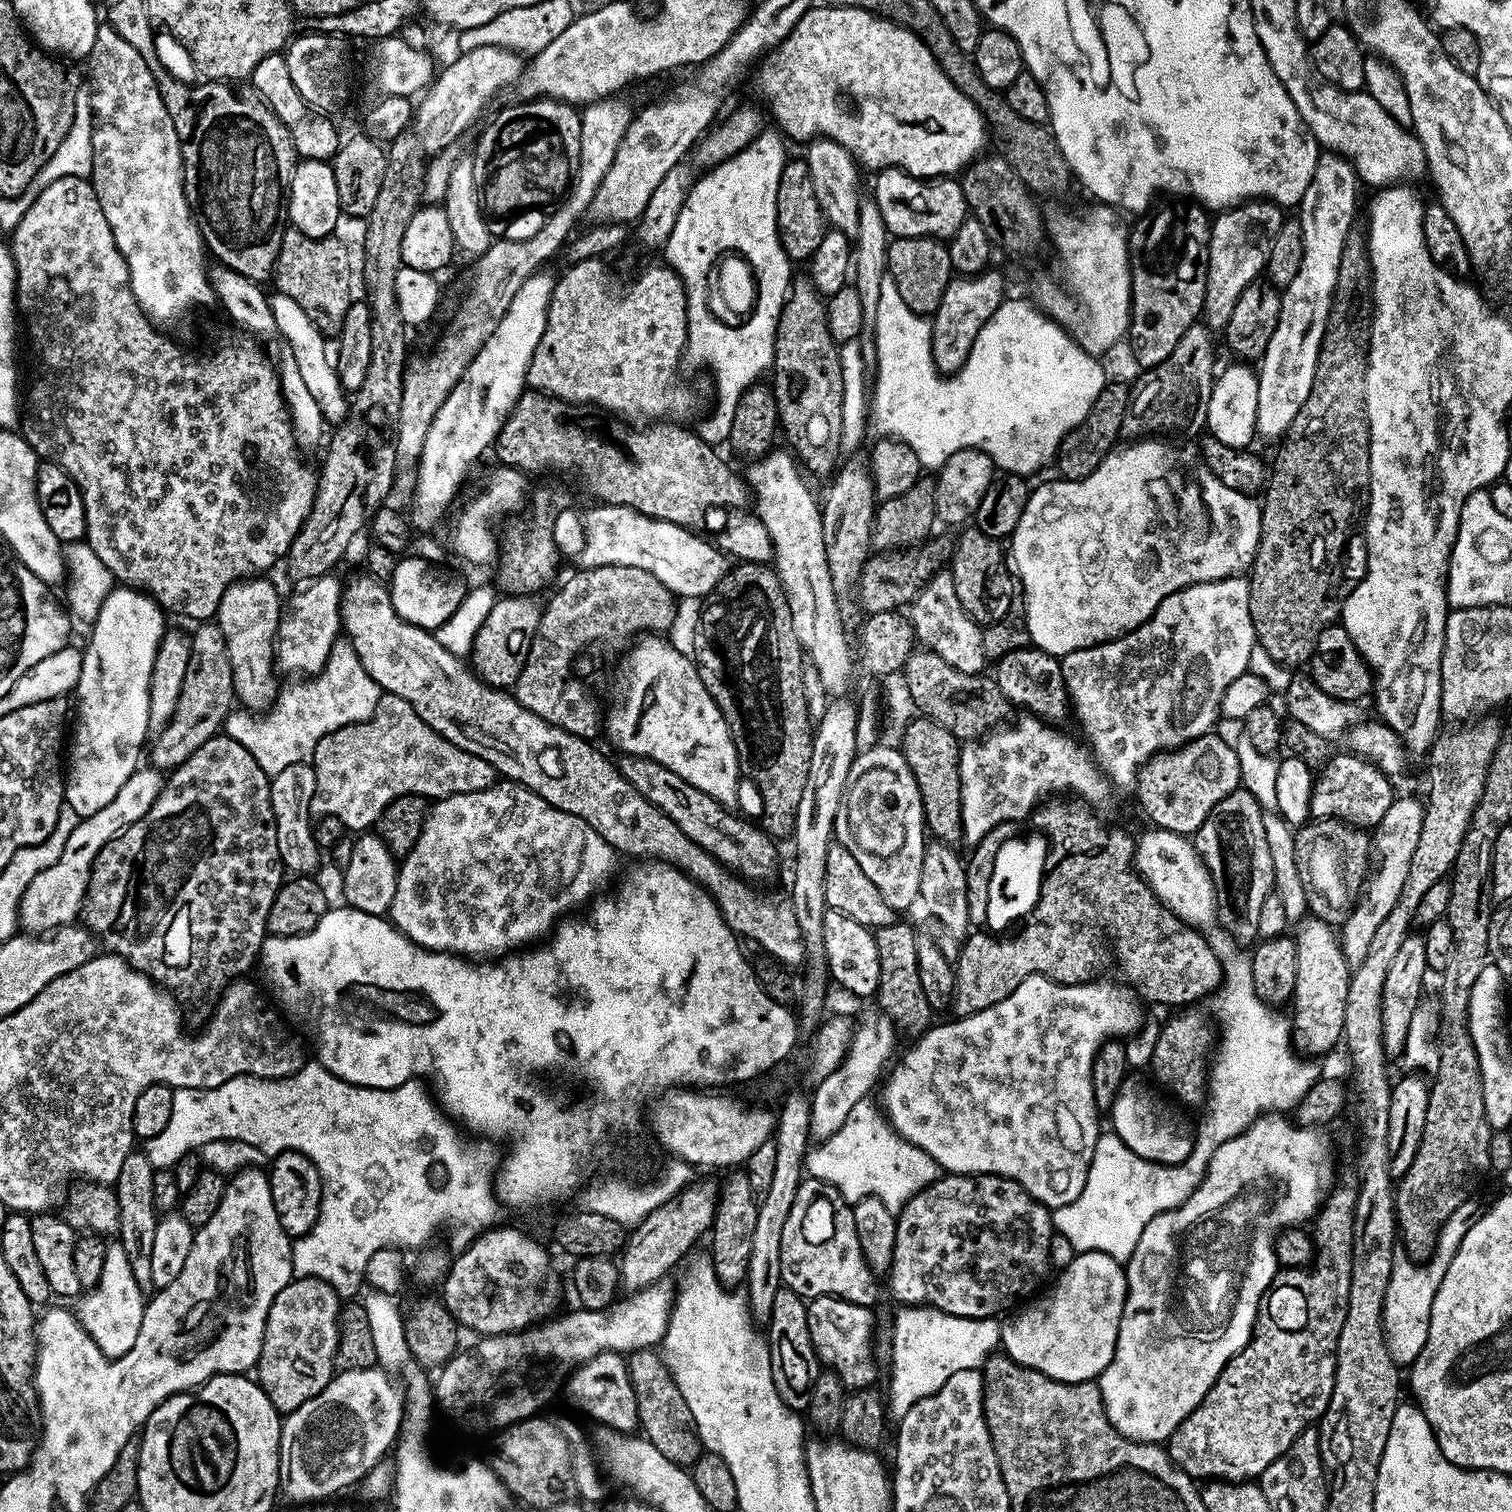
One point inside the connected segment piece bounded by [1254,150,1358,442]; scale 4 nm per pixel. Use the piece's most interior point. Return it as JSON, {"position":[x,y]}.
{"position":[1285,373]}

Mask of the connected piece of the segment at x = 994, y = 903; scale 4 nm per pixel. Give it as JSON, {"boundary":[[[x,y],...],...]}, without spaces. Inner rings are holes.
{"boundary":[[[1038,832],[1018,838],[1011,836],[1002,844],[994,858],[993,875],[989,883],[986,926],[993,933],[1007,931],[1014,922],[1025,919],[1032,912],[1040,897],[1041,882],[1044,880],[1045,859],[1048,857],[1049,841]]]}

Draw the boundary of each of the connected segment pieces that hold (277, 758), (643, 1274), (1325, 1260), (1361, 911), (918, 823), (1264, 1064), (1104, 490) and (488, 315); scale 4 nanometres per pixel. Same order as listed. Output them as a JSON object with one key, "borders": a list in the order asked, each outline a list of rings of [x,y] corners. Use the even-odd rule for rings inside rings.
{"borders":[[[[339,637],[331,652],[327,662],[320,673],[311,678],[301,680],[302,682],[292,682],[277,691],[276,699],[271,707],[265,712],[254,713],[249,709],[240,706],[228,713],[222,725],[223,735],[234,738],[238,746],[246,746],[246,750],[253,754],[254,760],[258,762],[264,773],[270,778],[277,776],[286,770],[286,766],[311,764],[314,750],[317,749],[318,742],[326,736],[340,729],[344,725],[357,724],[366,721],[373,716],[374,710],[380,701],[382,690],[366,673],[365,667],[358,659],[357,651],[347,637]]],[[[717,1181],[693,1182],[674,1198],[658,1206],[640,1224],[631,1229],[618,1256],[620,1287],[625,1293],[641,1292],[652,1284],[661,1283],[664,1275],[699,1242],[709,1235],[716,1213]]],[[[1333,1187],[1324,1201],[1319,1212],[1314,1217],[1314,1223],[1310,1228],[1310,1235],[1314,1245],[1315,1260],[1307,1270],[1304,1268],[1281,1267],[1272,1279],[1272,1286],[1268,1289],[1260,1306],[1260,1312],[1256,1316],[1256,1325],[1252,1327],[1252,1340],[1243,1350],[1224,1367],[1222,1374],[1210,1386],[1206,1398],[1202,1398],[1200,1405],[1185,1418],[1174,1430],[1174,1434],[1166,1441],[1166,1451],[1169,1458],[1182,1469],[1187,1476],[1197,1482],[1211,1482],[1213,1480],[1230,1480],[1233,1482],[1255,1481],[1298,1438],[1298,1434],[1305,1432],[1307,1428],[1313,1427],[1324,1415],[1326,1406],[1330,1402],[1330,1394],[1334,1390],[1334,1374],[1336,1373],[1336,1347],[1338,1346],[1338,1334],[1342,1334],[1342,1322],[1346,1322],[1346,1310],[1350,1302],[1350,1274],[1352,1270],[1352,1243],[1356,1237],[1356,1196],[1357,1189]]],[[[1412,796],[1393,799],[1390,810],[1382,814],[1382,822],[1374,829],[1374,852],[1380,861],[1375,861],[1374,871],[1369,875],[1355,908],[1348,915],[1339,929],[1340,945],[1349,965],[1359,965],[1370,951],[1370,942],[1378,931],[1378,926],[1394,910],[1394,902],[1398,902],[1398,894],[1402,894],[1402,886],[1406,882],[1406,870],[1410,870],[1410,858],[1414,854],[1414,846],[1418,846],[1418,834],[1422,834],[1425,805],[1420,804]]],[[[877,746],[857,756],[850,766],[840,815],[836,817],[834,840],[854,854],[854,862],[878,886],[882,898],[886,898],[886,906],[903,910],[917,903],[926,845],[924,836],[926,825],[918,782],[914,782],[914,774],[910,774],[910,766],[906,766],[899,747]]],[[[1232,956],[1229,960],[1225,959],[1222,964],[1222,979],[1220,987],[1216,989],[1212,1000],[1212,1012],[1215,1023],[1218,1025],[1218,1047],[1214,1052],[1214,1059],[1210,1064],[1208,1074],[1208,1090],[1206,1093],[1206,1109],[1208,1108],[1208,1117],[1195,1129],[1196,1141],[1190,1150],[1190,1158],[1186,1158],[1181,1164],[1155,1164],[1146,1158],[1138,1158],[1138,1154],[1134,1154],[1134,1150],[1130,1150],[1130,1146],[1126,1146],[1126,1142],[1116,1140],[1111,1131],[1101,1131],[1100,1137],[1096,1139],[1094,1146],[1094,1158],[1090,1162],[1090,1170],[1086,1174],[1086,1186],[1082,1186],[1082,1194],[1078,1194],[1078,1198],[1074,1198],[1074,1202],[1070,1202],[1061,1208],[1051,1209],[1052,1226],[1059,1235],[1064,1236],[1070,1241],[1070,1246],[1074,1246],[1076,1253],[1078,1252],[1101,1252],[1102,1254],[1112,1254],[1121,1262],[1128,1261],[1134,1254],[1134,1246],[1138,1246],[1138,1238],[1142,1238],[1142,1230],[1146,1230],[1146,1226],[1150,1226],[1150,1222],[1158,1215],[1166,1210],[1174,1210],[1178,1206],[1182,1206],[1182,1202],[1186,1202],[1186,1198],[1190,1198],[1190,1194],[1194,1194],[1194,1190],[1204,1181],[1204,1175],[1208,1169],[1210,1158],[1214,1158],[1214,1154],[1218,1150],[1218,1146],[1222,1146],[1226,1142],[1230,1142],[1230,1138],[1234,1138],[1238,1134],[1242,1134],[1251,1124],[1260,1119],[1261,1116],[1268,1113],[1288,1114],[1295,1109],[1299,1101],[1306,1095],[1307,1091],[1314,1086],[1316,1080],[1322,1076],[1322,1071],[1318,1065],[1308,1058],[1301,1058],[1297,1049],[1294,1047],[1294,1029],[1287,1015],[1279,1016],[1279,1011],[1272,1009],[1269,1005],[1262,1003],[1258,998],[1258,994],[1254,990],[1254,978],[1252,977],[1251,959],[1244,958],[1239,960],[1238,957]]],[[[1141,438],[1135,442],[1129,443],[1128,448],[1121,447],[1119,450],[1113,451],[1105,460],[1102,461],[1094,470],[1094,474],[1090,474],[1081,480],[1065,480],[1063,478],[1055,478],[1049,484],[1040,484],[1031,489],[1028,493],[1028,501],[1026,502],[1026,510],[1022,514],[1022,518],[1018,518],[1018,526],[1011,534],[1010,545],[1012,544],[1012,556],[1010,552],[1010,560],[1016,563],[1016,572],[1020,575],[1020,584],[1024,587],[1024,601],[1022,607],[1024,617],[1028,620],[1028,638],[1035,647],[1041,648],[1050,655],[1062,658],[1066,654],[1070,654],[1074,650],[1082,650],[1083,648],[1092,648],[1095,644],[1104,644],[1108,640],[1117,640],[1120,636],[1125,636],[1127,632],[1133,632],[1138,626],[1142,626],[1154,614],[1154,610],[1158,610],[1160,603],[1170,594],[1174,594],[1178,590],[1182,590],[1191,584],[1201,584],[1202,582],[1214,582],[1215,580],[1225,580],[1228,576],[1244,574],[1251,569],[1252,561],[1256,558],[1256,548],[1260,544],[1260,514],[1262,504],[1255,495],[1239,492],[1238,490],[1230,490],[1230,486],[1222,486],[1222,482],[1218,482],[1218,478],[1214,478],[1214,474],[1208,472],[1208,467],[1198,459],[1198,452],[1195,447],[1192,448],[1175,448],[1172,444],[1167,444],[1164,438]]],[[[620,98],[594,100],[580,112],[582,142],[578,170],[571,188],[568,189],[568,195],[559,207],[547,213],[548,221],[533,236],[528,236],[525,240],[493,239],[489,248],[482,255],[475,257],[473,264],[476,265],[472,268],[472,281],[468,284],[468,293],[465,294],[464,301],[457,306],[448,329],[441,334],[440,341],[436,344],[436,349],[425,360],[420,360],[417,364],[415,361],[405,371],[402,410],[396,423],[395,439],[396,462],[401,469],[411,469],[419,461],[426,434],[434,422],[434,414],[438,414],[442,402],[450,398],[450,390],[454,390],[462,374],[466,374],[470,362],[474,362],[478,350],[486,346],[490,334],[498,330],[498,322],[506,318],[506,310],[510,310],[514,294],[522,290],[522,282],[526,282],[526,278],[530,278],[535,272],[541,271],[545,267],[544,263],[560,247],[563,249],[569,243],[570,237],[577,231],[575,228],[580,215],[583,212],[585,215],[591,209],[594,194],[598,186],[602,186],[602,178],[606,178],[606,170],[610,170],[614,154],[618,154],[618,146],[634,119],[634,108],[626,101],[616,99]]]]}

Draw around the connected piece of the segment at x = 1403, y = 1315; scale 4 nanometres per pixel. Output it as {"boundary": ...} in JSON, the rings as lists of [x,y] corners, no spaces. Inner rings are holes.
{"boundary":[[[1475,1199],[1462,1202],[1440,1231],[1436,1243],[1436,1253],[1428,1260],[1417,1262],[1407,1258],[1396,1258],[1392,1261],[1390,1286],[1386,1288],[1384,1303],[1384,1337],[1390,1350],[1390,1358],[1394,1358],[1397,1366],[1411,1366],[1422,1354],[1422,1346],[1426,1346],[1426,1338],[1430,1334],[1430,1314],[1434,1306],[1434,1294],[1438,1294],[1438,1286],[1442,1286],[1442,1274],[1446,1274],[1446,1266],[1458,1254],[1458,1246],[1462,1246],[1462,1238],[1470,1234],[1470,1226],[1478,1222],[1482,1211]],[[1401,1259],[1401,1260],[1400,1260]]]}

